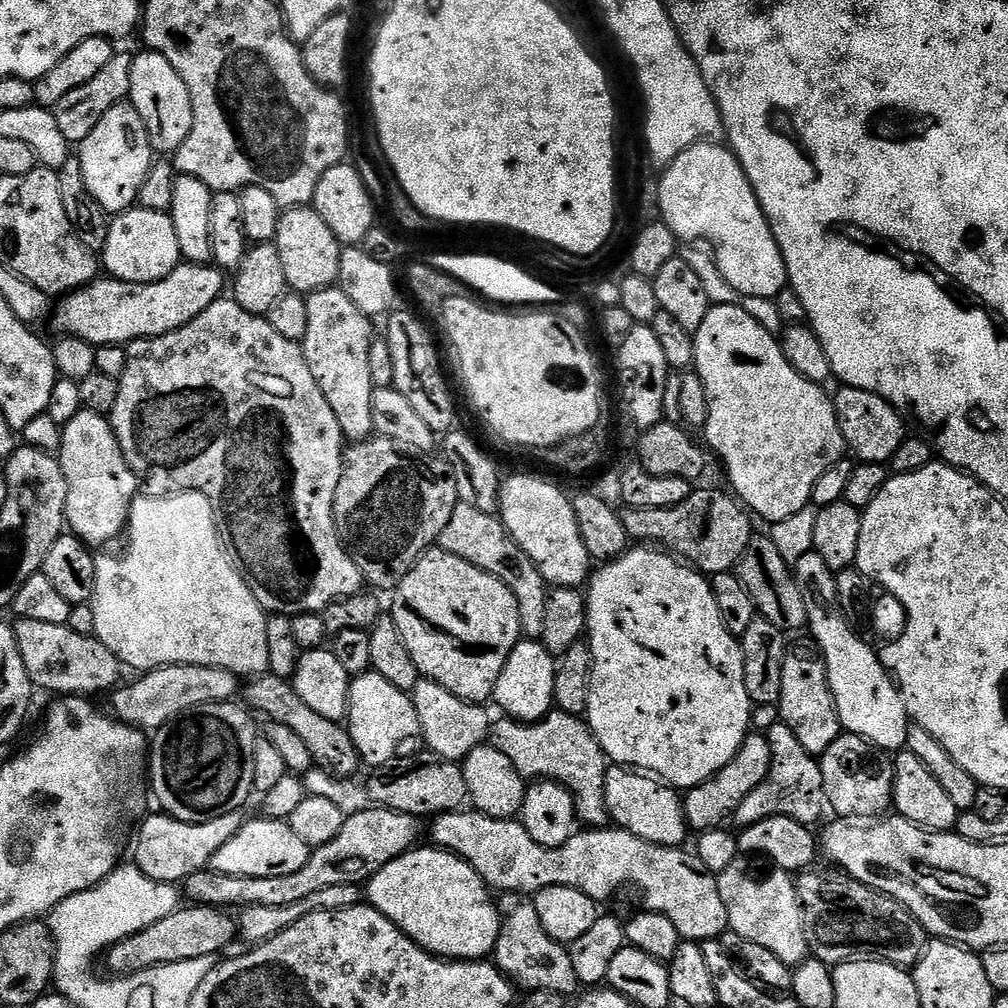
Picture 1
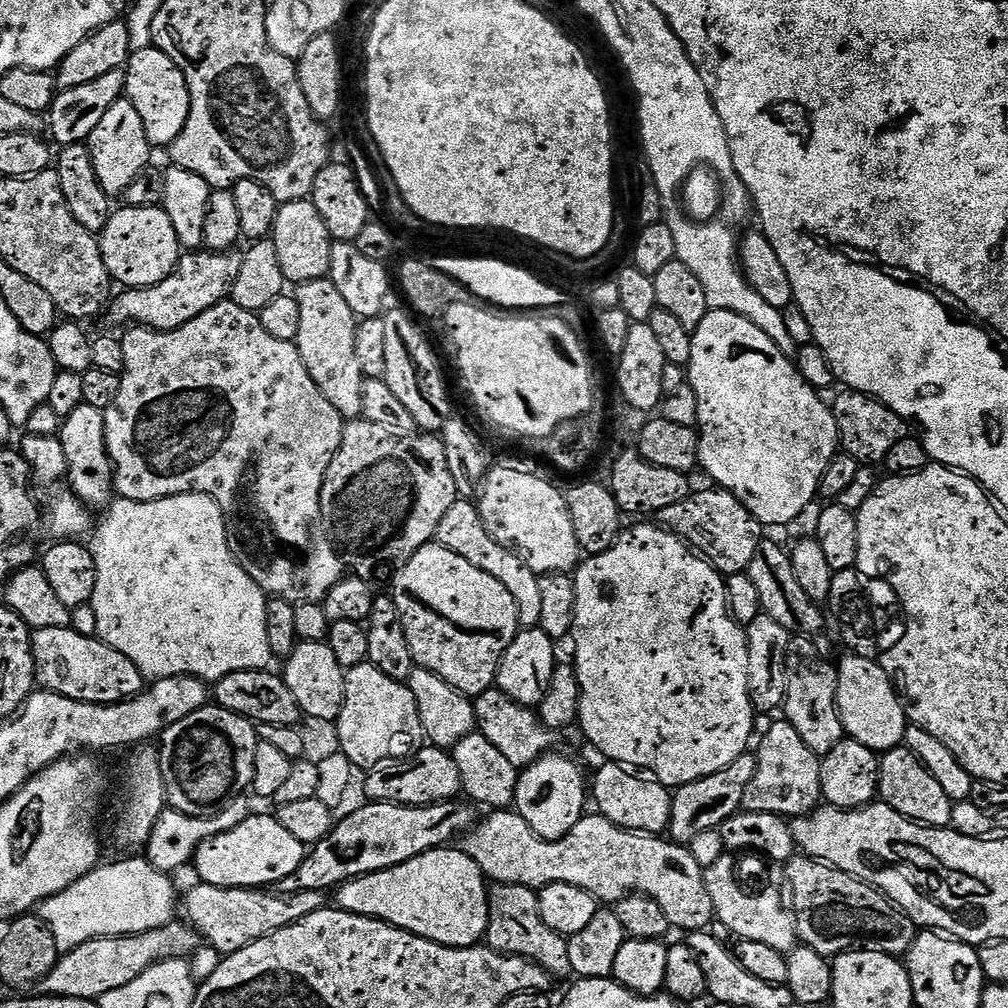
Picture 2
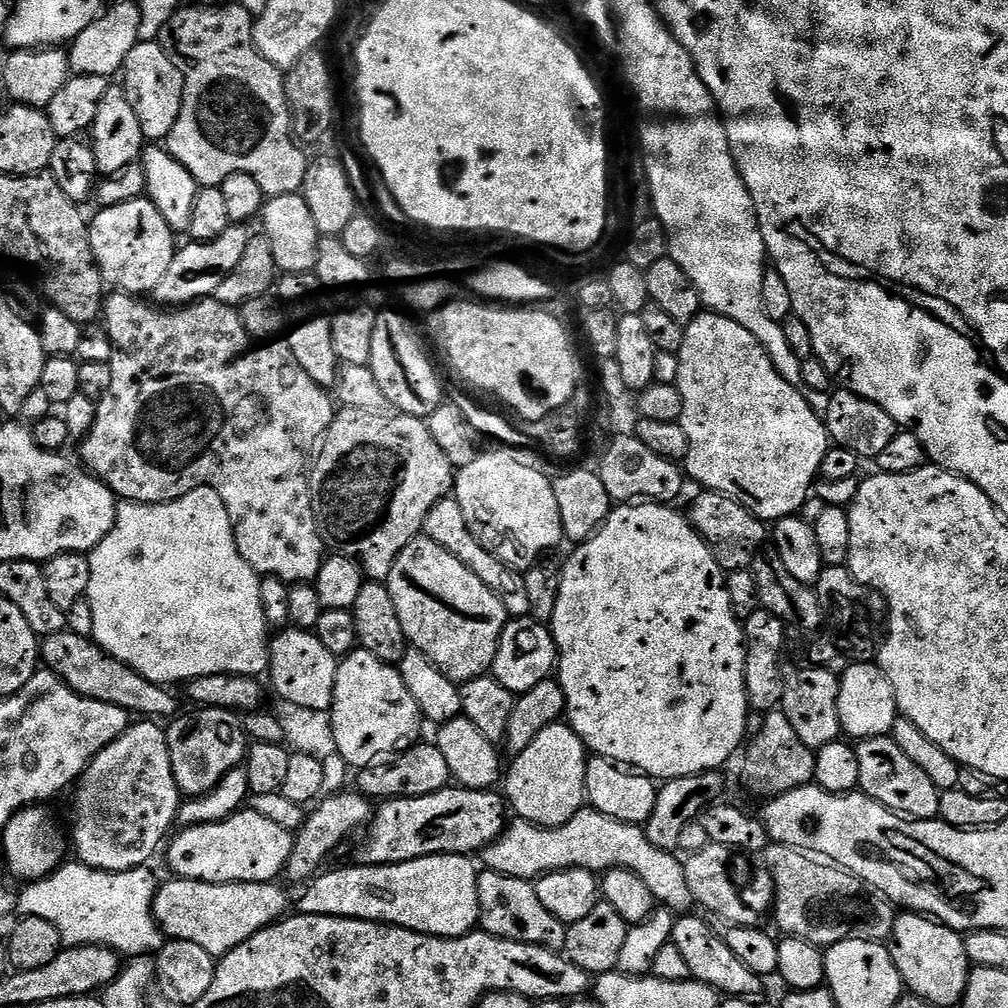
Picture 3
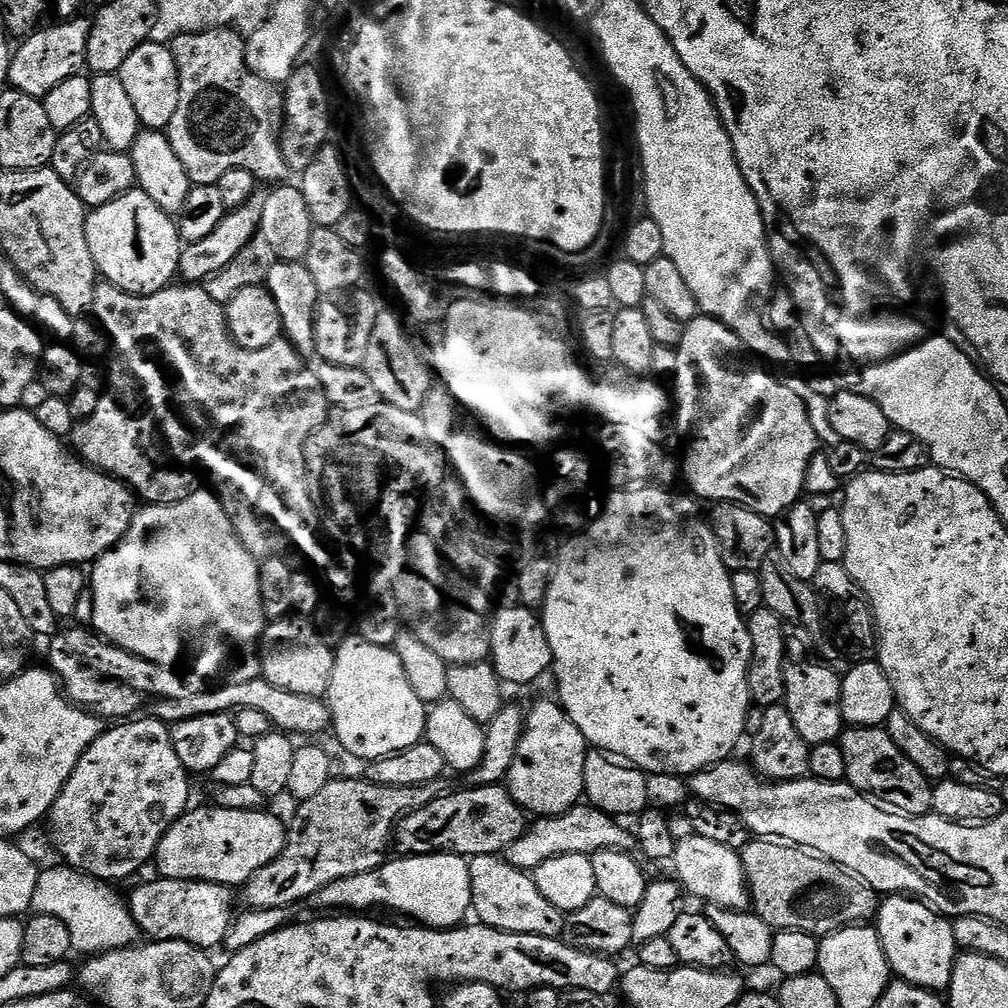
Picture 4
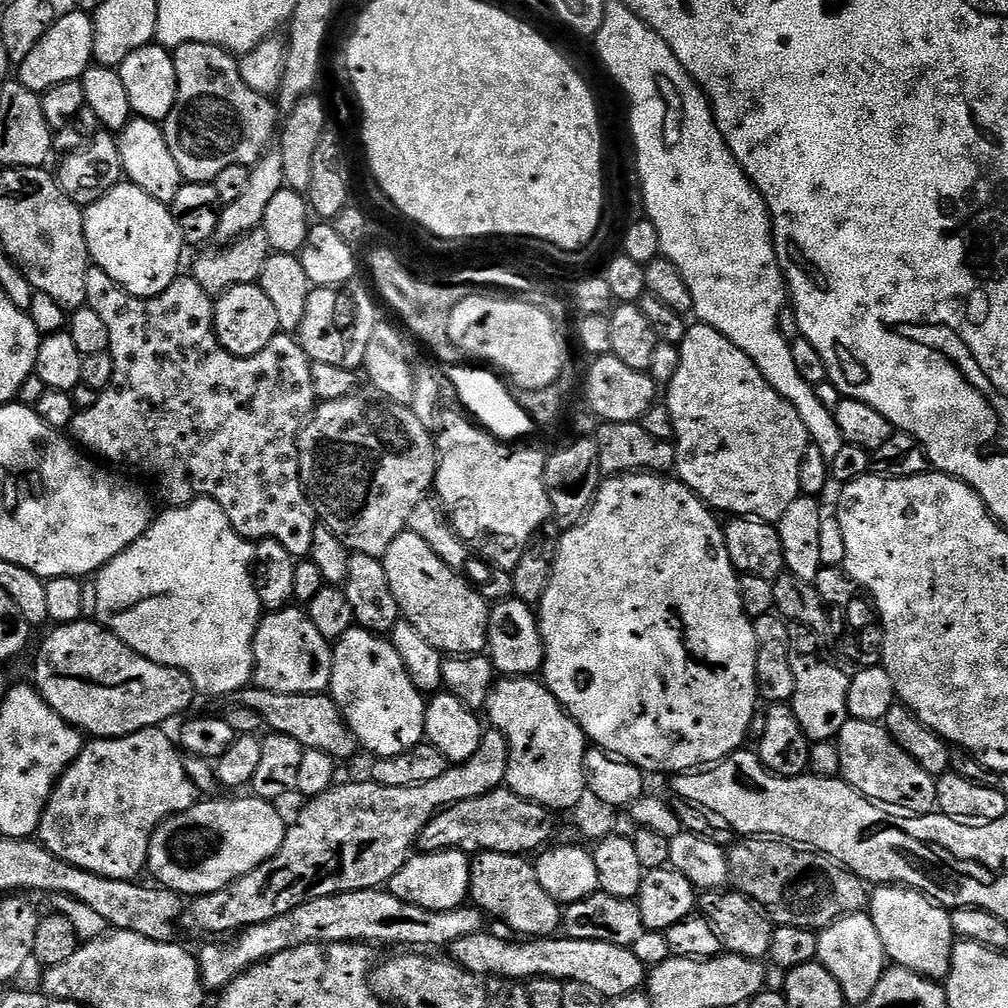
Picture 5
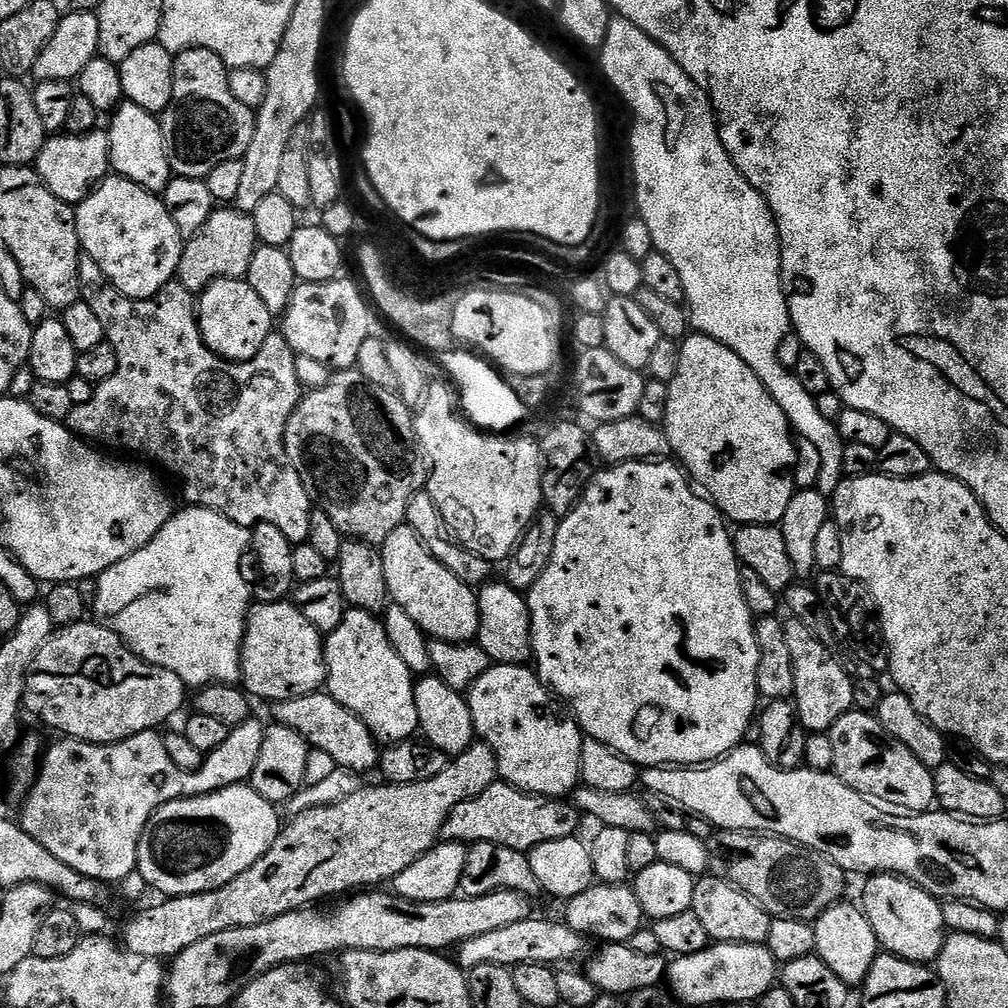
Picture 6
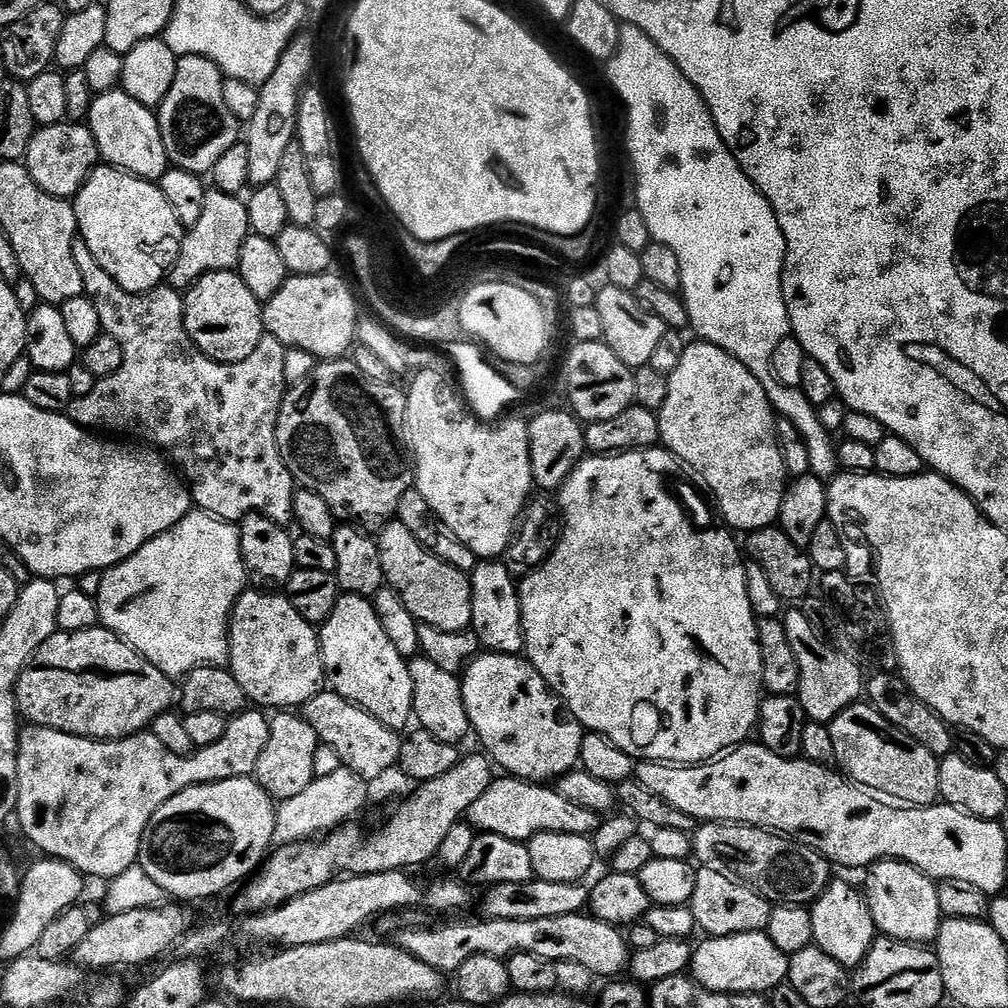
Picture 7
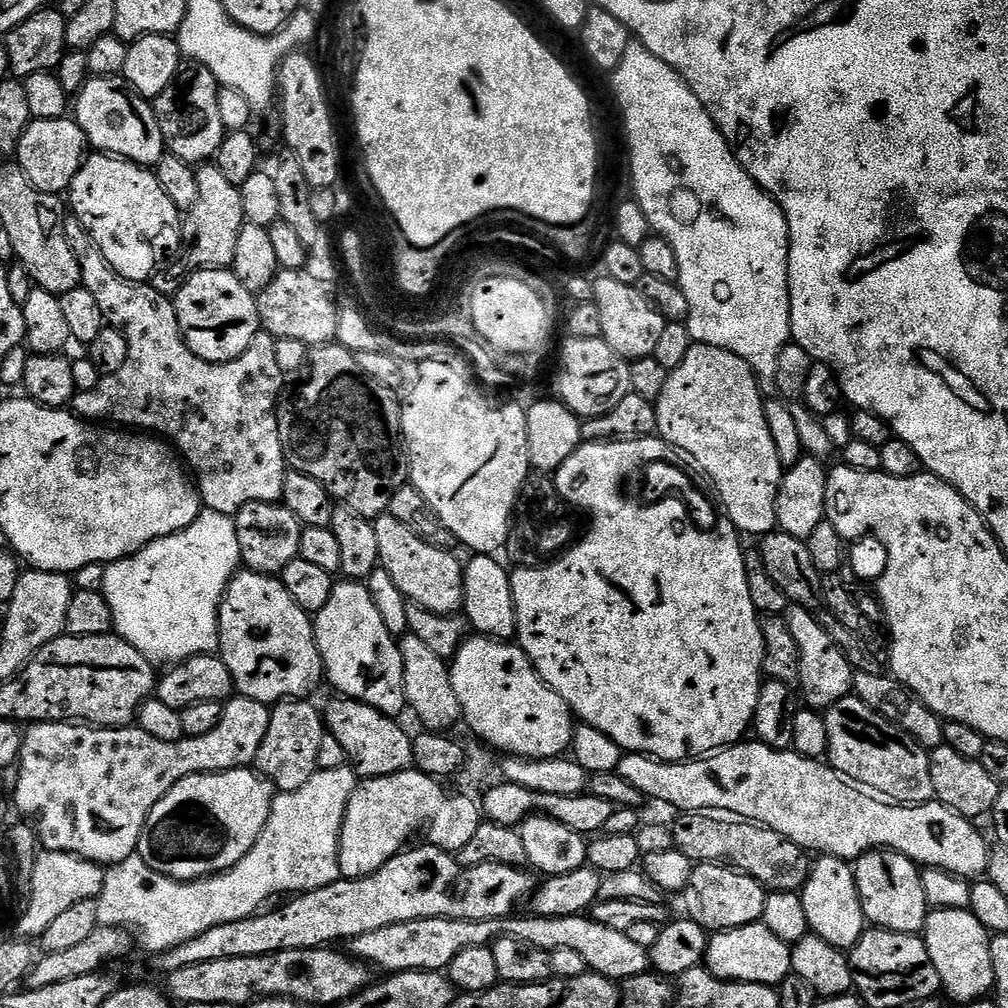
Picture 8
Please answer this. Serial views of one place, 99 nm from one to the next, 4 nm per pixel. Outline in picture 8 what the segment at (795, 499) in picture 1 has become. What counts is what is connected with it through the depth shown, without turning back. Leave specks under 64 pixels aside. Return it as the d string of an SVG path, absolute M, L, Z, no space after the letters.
M693 343L682 366L669 371L666 387L654 402L660 439L685 452L708 475L708 481L716 487L730 522L734 522L737 533L745 537L763 538L777 527L776 499L782 469L778 450L774 450L774 438L770 438L770 426L766 426L765 399L756 373L742 358L738 358L738 354L730 354L730 350L722 350L718 346Z

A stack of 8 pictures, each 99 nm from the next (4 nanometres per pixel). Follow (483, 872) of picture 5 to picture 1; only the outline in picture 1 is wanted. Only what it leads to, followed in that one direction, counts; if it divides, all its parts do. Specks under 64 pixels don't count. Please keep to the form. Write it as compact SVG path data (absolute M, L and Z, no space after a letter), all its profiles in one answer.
M505 892L499 897L496 909L500 915L500 929L494 963L517 989L524 992L554 990L565 994L581 991L582 985L578 982L578 974L574 974L567 947L546 934L531 895Z

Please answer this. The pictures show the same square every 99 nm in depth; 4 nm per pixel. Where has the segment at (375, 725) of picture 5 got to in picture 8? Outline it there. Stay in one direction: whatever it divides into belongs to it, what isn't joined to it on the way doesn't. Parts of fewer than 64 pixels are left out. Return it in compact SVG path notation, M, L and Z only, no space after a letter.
M350 579L333 583L326 606L315 613L314 627L327 683L332 683L341 697L374 706L393 718L405 711L400 645L382 623L367 583Z

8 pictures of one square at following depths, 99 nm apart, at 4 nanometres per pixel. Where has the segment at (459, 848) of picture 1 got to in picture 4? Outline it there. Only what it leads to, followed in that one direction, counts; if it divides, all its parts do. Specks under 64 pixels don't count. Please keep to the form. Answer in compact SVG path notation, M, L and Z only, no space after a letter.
M577 806L560 816L541 816L533 819L528 825L522 838L503 852L505 860L518 870L526 873L535 872L542 862L550 862L550 858L558 858L562 854L582 854L591 856L594 852L601 852L606 848L628 850L633 847L634 836L631 831L623 828L619 819L599 812L591 806Z

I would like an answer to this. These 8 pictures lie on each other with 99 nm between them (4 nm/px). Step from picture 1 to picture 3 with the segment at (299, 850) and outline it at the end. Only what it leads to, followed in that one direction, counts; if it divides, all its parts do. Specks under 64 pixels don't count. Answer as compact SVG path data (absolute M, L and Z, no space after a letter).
M241 810L225 820L193 824L185 829L185 832L176 832L167 845L168 864L177 877L205 880L206 883L275 881L276 875L287 869L294 843L293 833L282 830L282 826L270 822L270 818L262 818L262 814L251 810Z

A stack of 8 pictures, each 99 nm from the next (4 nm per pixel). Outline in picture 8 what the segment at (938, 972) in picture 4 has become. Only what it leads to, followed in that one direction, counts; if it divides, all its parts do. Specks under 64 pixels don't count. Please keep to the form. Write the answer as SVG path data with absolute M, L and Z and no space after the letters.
M877 850L865 852L855 861L856 885L864 919L869 925L891 932L919 933L928 920L929 906L922 890L921 869L900 852Z

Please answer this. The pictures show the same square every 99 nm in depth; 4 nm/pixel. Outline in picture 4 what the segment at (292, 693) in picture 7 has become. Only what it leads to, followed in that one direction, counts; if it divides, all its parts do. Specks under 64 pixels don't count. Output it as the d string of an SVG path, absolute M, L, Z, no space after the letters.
M307 619L271 621L258 641L258 655L263 679L278 686L278 690L290 690L290 694L327 697L336 661L334 648L320 637L320 633Z

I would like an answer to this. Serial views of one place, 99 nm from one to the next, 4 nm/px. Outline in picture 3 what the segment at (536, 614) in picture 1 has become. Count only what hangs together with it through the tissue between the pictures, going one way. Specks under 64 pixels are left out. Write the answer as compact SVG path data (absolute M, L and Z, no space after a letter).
M445 498L433 508L432 513L428 515L428 521L424 523L423 535L450 554L454 554L458 562L474 570L474 574L478 574L478 578L482 578L482 582L486 582L486 586L490 586L490 590L498 594L498 598L506 606L509 617L515 618L531 613L530 594L526 592L524 572L503 564L498 557L490 554L490 550L486 550L486 546L482 546L482 542L478 542L478 538L466 522L466 514L462 514L462 506L454 498Z

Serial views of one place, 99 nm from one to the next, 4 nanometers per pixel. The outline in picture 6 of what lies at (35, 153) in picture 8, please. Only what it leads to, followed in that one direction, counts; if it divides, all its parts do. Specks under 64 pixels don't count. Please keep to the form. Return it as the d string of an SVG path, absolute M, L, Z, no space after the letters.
M98 126L86 134L52 134L45 139L34 165L42 182L62 202L73 206L81 204L89 194L107 180L112 166L107 131Z

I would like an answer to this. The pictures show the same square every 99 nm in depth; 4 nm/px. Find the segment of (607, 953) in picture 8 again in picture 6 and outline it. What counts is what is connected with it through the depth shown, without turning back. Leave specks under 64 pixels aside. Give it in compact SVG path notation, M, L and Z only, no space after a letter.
M533 918L514 926L505 926L502 930L494 930L490 934L481 934L478 938L470 938L468 942L458 945L454 959L465 970L487 964L514 969L520 964L560 966L565 962L576 962L584 952L585 937L572 930L568 924L556 920Z

